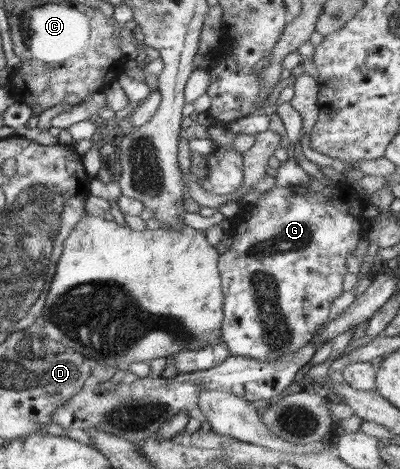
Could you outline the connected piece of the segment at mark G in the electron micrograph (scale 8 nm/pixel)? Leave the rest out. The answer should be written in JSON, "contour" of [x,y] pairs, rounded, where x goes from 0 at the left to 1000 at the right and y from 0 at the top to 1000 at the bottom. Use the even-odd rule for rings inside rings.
{"contour":[[[770,377],[770,399],[760,397],[700,397],[655,412],[645,424],[643,437],[605,435],[605,446],[595,461],[585,463],[588,493],[580,497],[583,518],[575,531],[560,542],[550,542],[545,557],[545,576],[553,588],[553,610],[558,620],[558,678],[553,689],[553,727],[560,729],[575,746],[575,757],[620,761],[630,765],[695,765],[720,753],[745,748],[760,736],[785,727],[785,721],[800,710],[805,699],[825,684],[828,655],[843,633],[858,627],[855,610],[860,588],[873,580],[865,569],[865,552],[880,544],[880,537],[895,522],[900,501],[913,501],[920,488],[915,467],[903,458],[918,431],[893,416],[880,399],[863,392],[823,397],[808,394],[800,386]]]}

